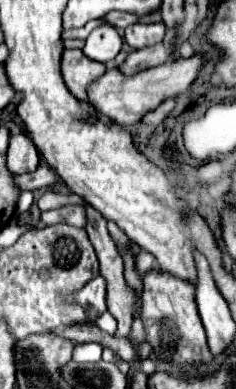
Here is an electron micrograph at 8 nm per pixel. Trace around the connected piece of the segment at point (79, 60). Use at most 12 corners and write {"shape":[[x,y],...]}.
{"shape":[[64,49],[60,69],[76,99],[106,65],[84,57],[82,49]]}

